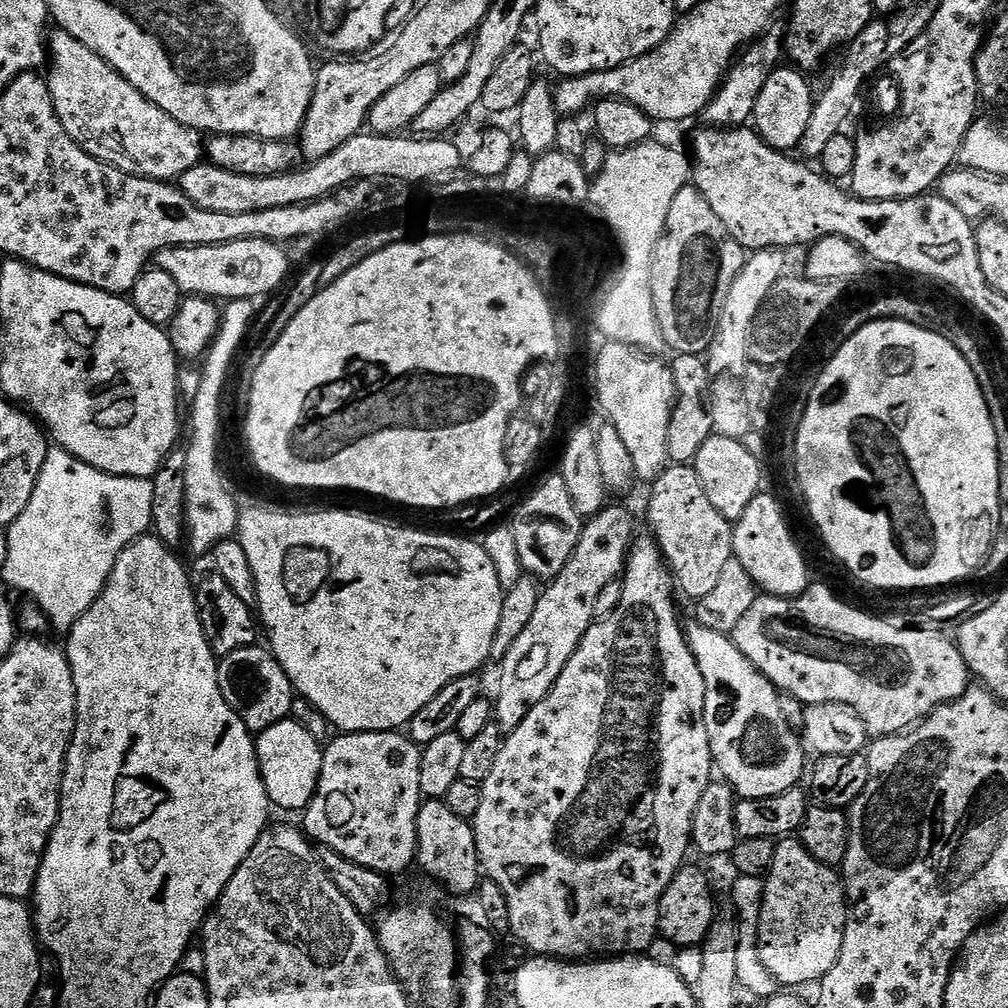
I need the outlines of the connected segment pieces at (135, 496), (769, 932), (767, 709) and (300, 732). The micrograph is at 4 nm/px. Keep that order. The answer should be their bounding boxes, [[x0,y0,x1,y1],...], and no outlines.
[[4,447,152,630],[758,839,848,985],[687,622,805,798],[255,718,324,813]]

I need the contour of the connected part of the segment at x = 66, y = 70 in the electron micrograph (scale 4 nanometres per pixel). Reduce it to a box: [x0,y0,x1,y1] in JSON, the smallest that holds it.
[46,32,202,182]

